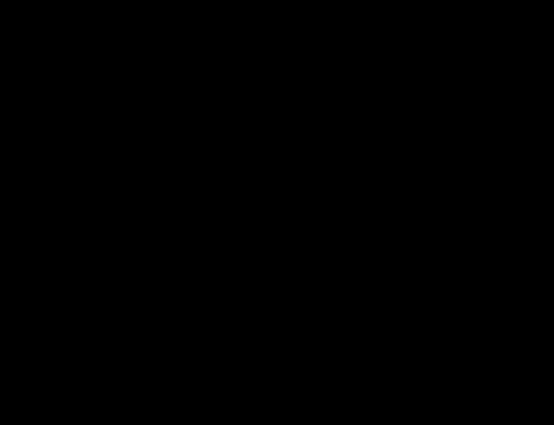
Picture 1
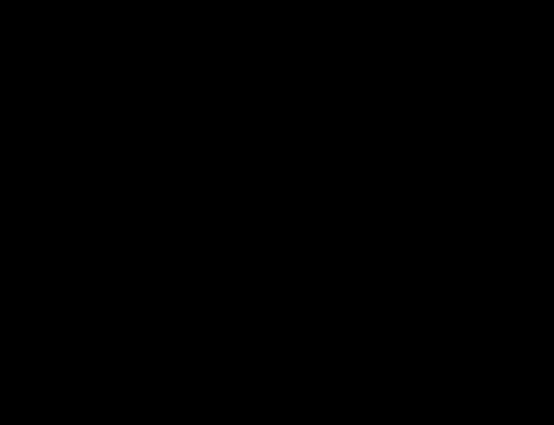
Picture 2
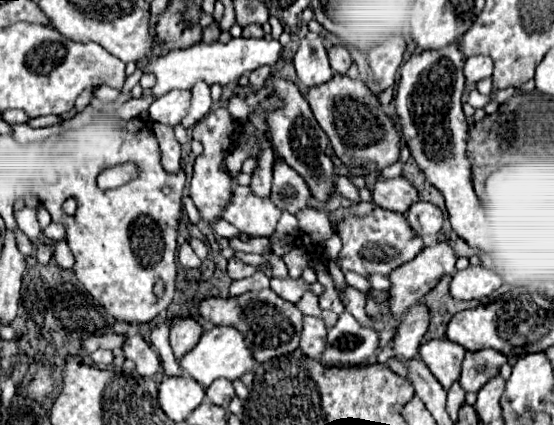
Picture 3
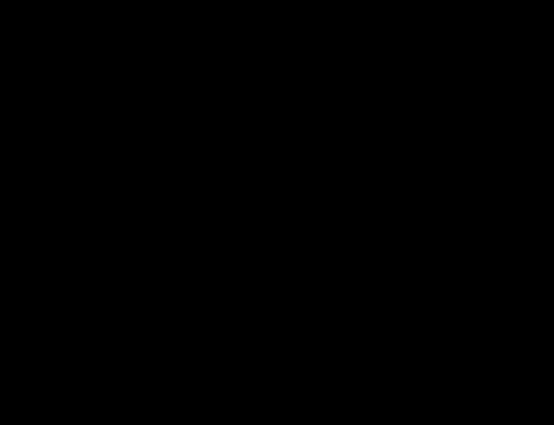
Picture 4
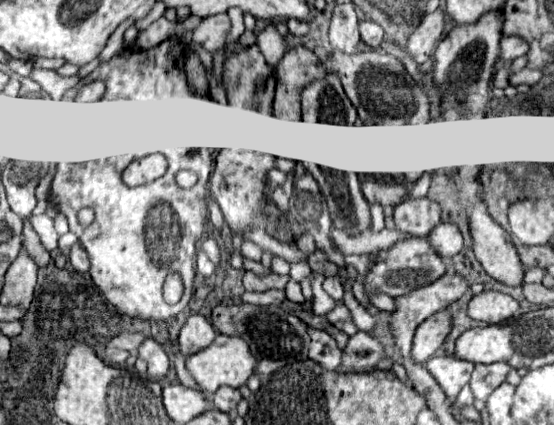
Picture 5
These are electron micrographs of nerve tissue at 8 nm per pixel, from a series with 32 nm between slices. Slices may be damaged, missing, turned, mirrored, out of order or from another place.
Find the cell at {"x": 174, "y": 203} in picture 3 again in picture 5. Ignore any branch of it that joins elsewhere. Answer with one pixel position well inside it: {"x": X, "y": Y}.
{"x": 137, "y": 238}

